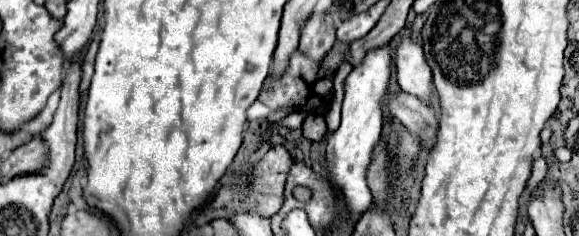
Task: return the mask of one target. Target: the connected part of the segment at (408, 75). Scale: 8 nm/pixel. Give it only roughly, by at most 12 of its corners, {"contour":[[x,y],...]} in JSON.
{"contour":[[402,38],[394,52],[400,88],[420,100],[432,92],[422,46]]}

